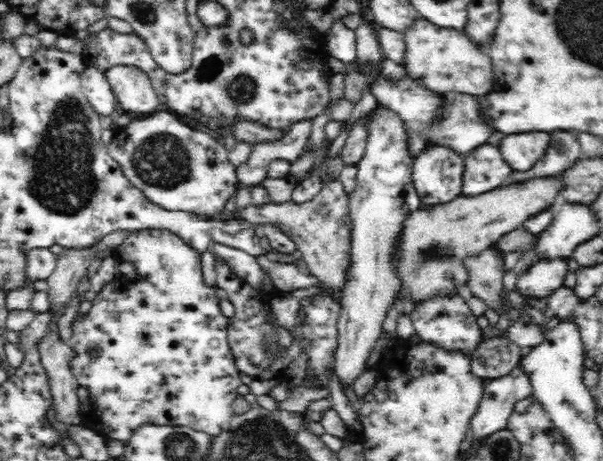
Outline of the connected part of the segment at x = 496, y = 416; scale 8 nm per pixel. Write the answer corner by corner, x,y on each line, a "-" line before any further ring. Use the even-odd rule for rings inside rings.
519,367
504,377
485,381
469,421
469,434
486,437
494,431
498,432
498,429
506,428
514,403
528,394
531,395
531,385

